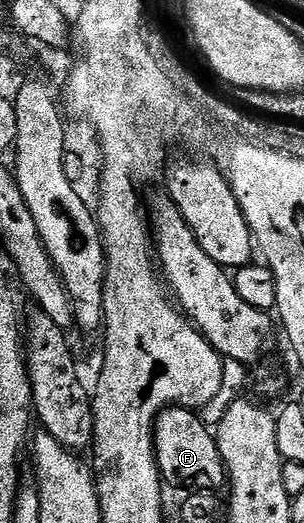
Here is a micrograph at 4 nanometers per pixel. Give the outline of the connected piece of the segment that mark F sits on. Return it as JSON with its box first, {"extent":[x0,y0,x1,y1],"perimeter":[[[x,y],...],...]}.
{"extent":[152,407,227,491],"perimeter":[[[171,407],[162,410],[154,419],[152,426],[152,444],[154,447],[154,459],[158,462],[159,474],[167,486],[175,485],[185,491],[218,491],[227,484],[226,468],[220,459],[218,442],[211,426],[204,424],[201,416],[190,409],[183,407]]]}

